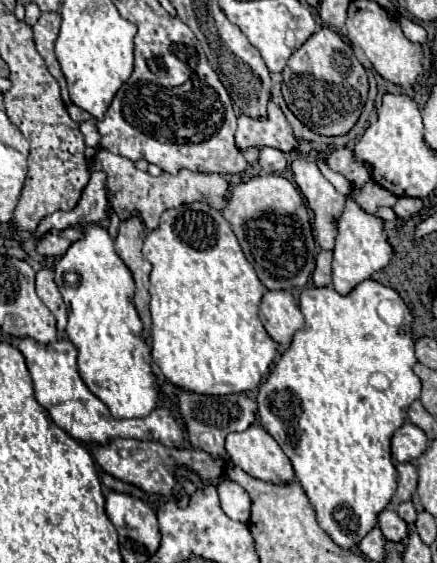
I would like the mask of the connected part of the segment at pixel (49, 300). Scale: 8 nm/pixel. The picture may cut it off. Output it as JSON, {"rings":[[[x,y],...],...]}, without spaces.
{"rings":[[[42,268],[42,270],[36,272],[36,294],[46,304],[46,308],[54,314],[60,334],[64,334],[66,320],[68,320],[68,310],[66,310],[66,304],[64,304],[60,292],[58,292],[58,286],[54,284],[54,272],[52,270]]]}

